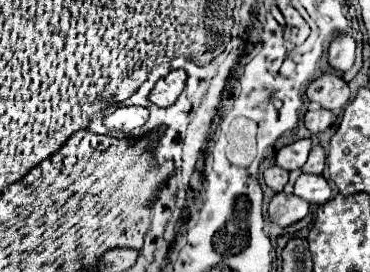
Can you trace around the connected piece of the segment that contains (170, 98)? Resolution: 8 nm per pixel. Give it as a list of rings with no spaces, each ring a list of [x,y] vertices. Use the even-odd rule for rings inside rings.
[[[181,69],[171,71],[167,77],[163,77],[155,83],[155,87],[149,93],[149,101],[155,103],[157,107],[173,105],[177,101],[177,95],[183,91],[185,79],[187,79],[185,71],[181,71]]]

